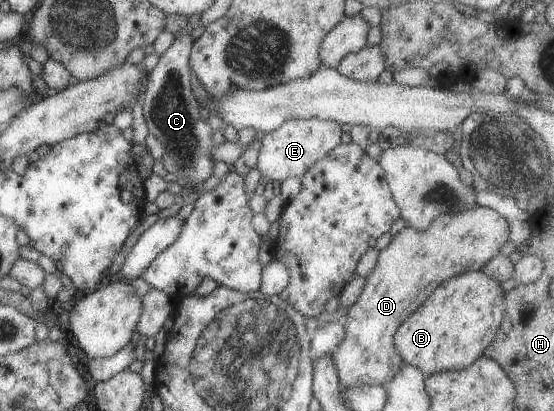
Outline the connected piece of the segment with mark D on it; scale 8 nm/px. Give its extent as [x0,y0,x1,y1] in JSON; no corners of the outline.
[331,206,508,386]

